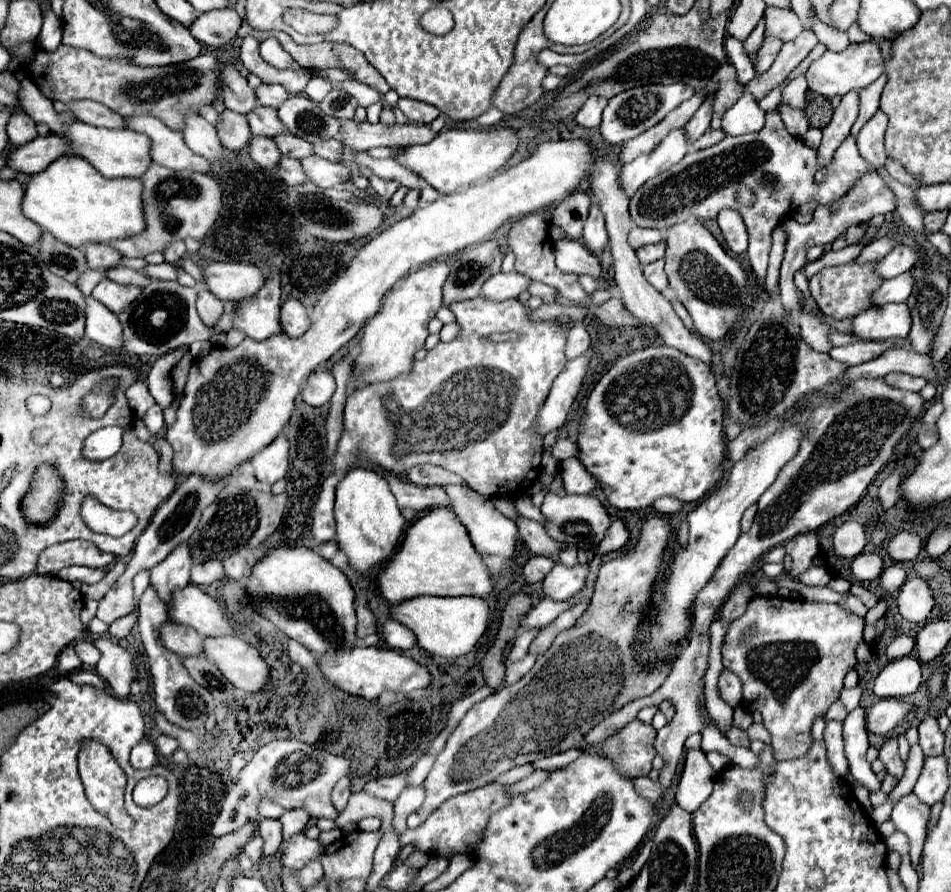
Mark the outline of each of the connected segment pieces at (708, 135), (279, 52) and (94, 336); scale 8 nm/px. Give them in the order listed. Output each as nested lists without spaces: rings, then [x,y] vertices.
[[[708,129],[698,141],[694,141],[692,143],[692,149],[704,149],[704,147],[710,147],[710,145],[716,145],[718,141],[722,141],[724,139],[724,133],[718,129],[718,131],[714,131],[714,129]]]
[[[274,37],[262,41],[260,55],[264,61],[268,61],[270,65],[274,65],[278,69],[298,69],[296,61],[292,61],[292,57],[284,51],[282,45],[278,43],[278,39],[274,39]]]
[[[88,297],[88,313],[86,313],[86,335],[98,345],[120,349],[122,345],[122,323],[114,313],[104,309],[96,299]]]

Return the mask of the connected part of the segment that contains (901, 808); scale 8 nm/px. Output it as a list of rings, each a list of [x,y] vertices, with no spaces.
[[[914,793],[902,797],[892,811],[892,823],[896,825],[898,831],[908,835],[910,839],[910,857],[912,857],[912,867],[918,869],[920,865],[920,855],[922,855],[922,845],[926,839],[926,825],[930,819],[930,809],[924,805]]]

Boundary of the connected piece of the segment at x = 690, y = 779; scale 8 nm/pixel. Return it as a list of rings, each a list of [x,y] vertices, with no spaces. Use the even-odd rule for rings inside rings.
[[[688,751],[682,779],[678,783],[676,801],[688,813],[694,813],[712,793],[716,771],[706,761],[702,751]]]

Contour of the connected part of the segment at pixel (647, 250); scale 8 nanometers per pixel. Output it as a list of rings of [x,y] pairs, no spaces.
[[[660,241],[660,243],[654,243],[654,245],[646,245],[644,249],[638,249],[636,251],[636,255],[640,257],[640,263],[642,265],[662,259],[664,253],[666,253],[666,241]]]

